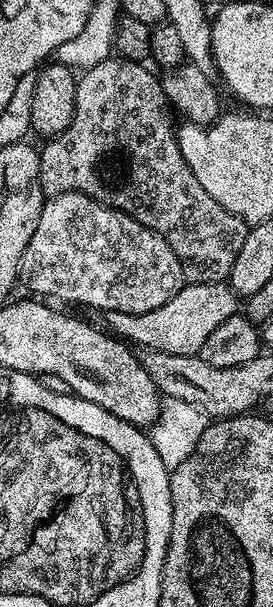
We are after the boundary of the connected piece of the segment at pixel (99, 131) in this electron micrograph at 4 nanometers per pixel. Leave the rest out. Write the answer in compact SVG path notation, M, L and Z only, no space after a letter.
M110 59L84 70L78 76L75 113L71 123L58 137L48 138L42 144L45 146L39 149L41 189L46 198L64 193L82 193L102 205L121 209L168 243L181 263L181 275L186 282L194 285L224 282L235 263L235 255L239 255L243 247L247 226L240 217L219 207L219 203L215 203L215 199L199 187L199 179L191 175L191 167L187 167L187 159L183 159L183 151L179 151L175 124L165 114L167 105L162 94L141 81L136 69L139 69L136 61Z

